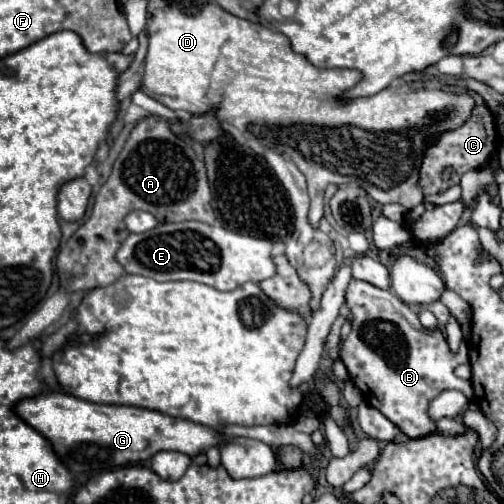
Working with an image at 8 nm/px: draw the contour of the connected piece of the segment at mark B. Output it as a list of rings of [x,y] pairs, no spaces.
[[[351,280],[347,286],[347,306],[353,312],[353,330],[341,344],[341,360],[349,370],[353,384],[363,392],[363,400],[387,416],[409,438],[419,438],[435,430],[427,416],[429,402],[443,390],[455,388],[473,392],[471,382],[459,380],[453,370],[469,362],[467,346],[457,354],[449,350],[441,330],[425,330],[417,312],[391,290],[381,290],[363,280]]]

